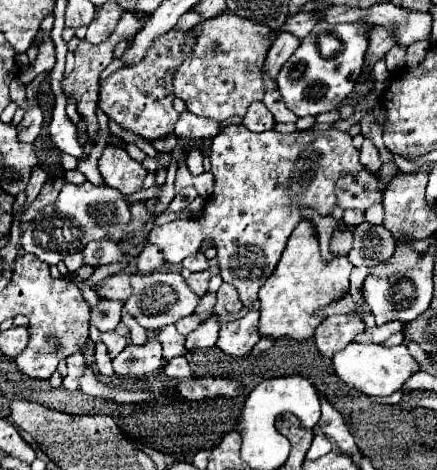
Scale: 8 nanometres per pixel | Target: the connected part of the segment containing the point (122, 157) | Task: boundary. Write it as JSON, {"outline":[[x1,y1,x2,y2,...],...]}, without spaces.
{"outline":[[114,146,104,148,100,156,100,174,108,186,122,190,124,194,142,190,142,182,146,178,146,170,140,166,140,162,132,160,128,152]]}

